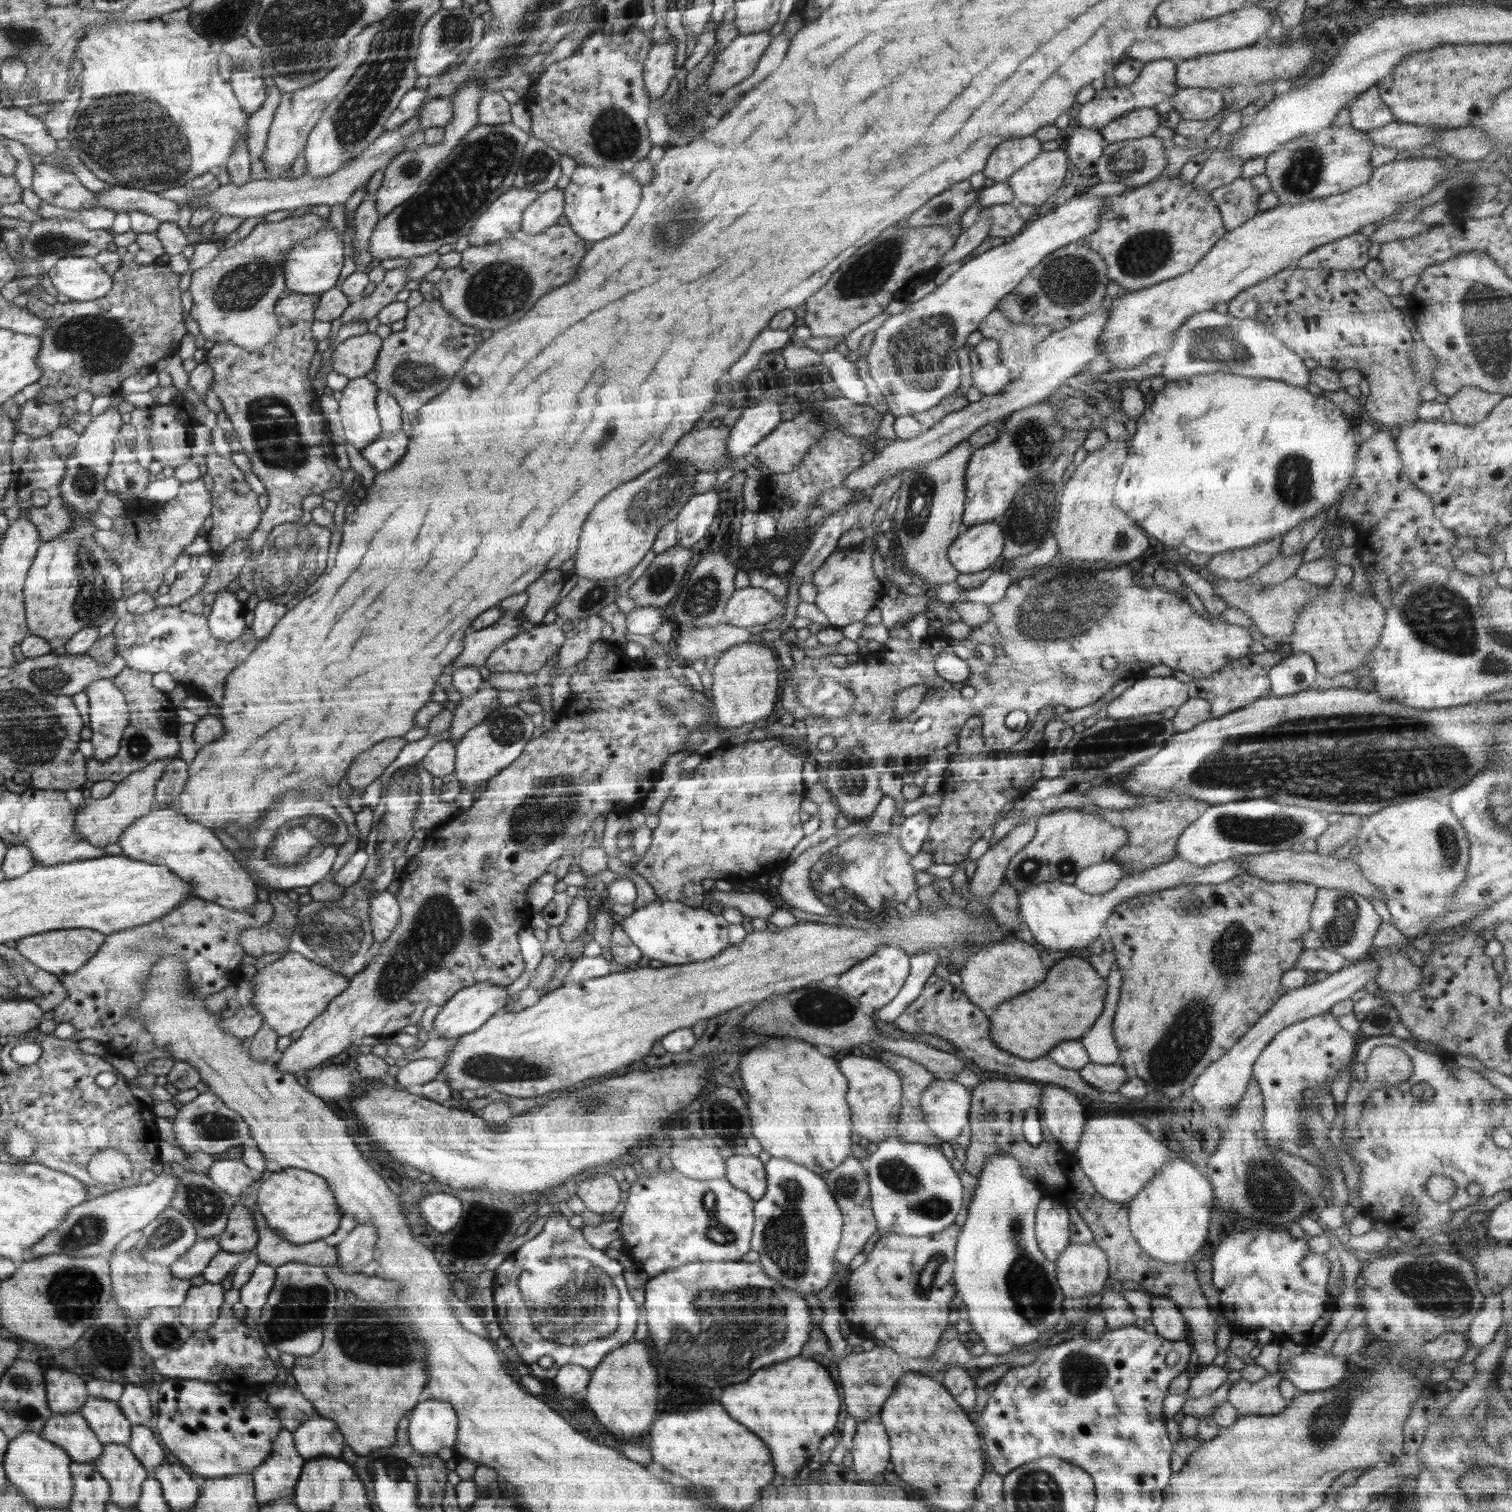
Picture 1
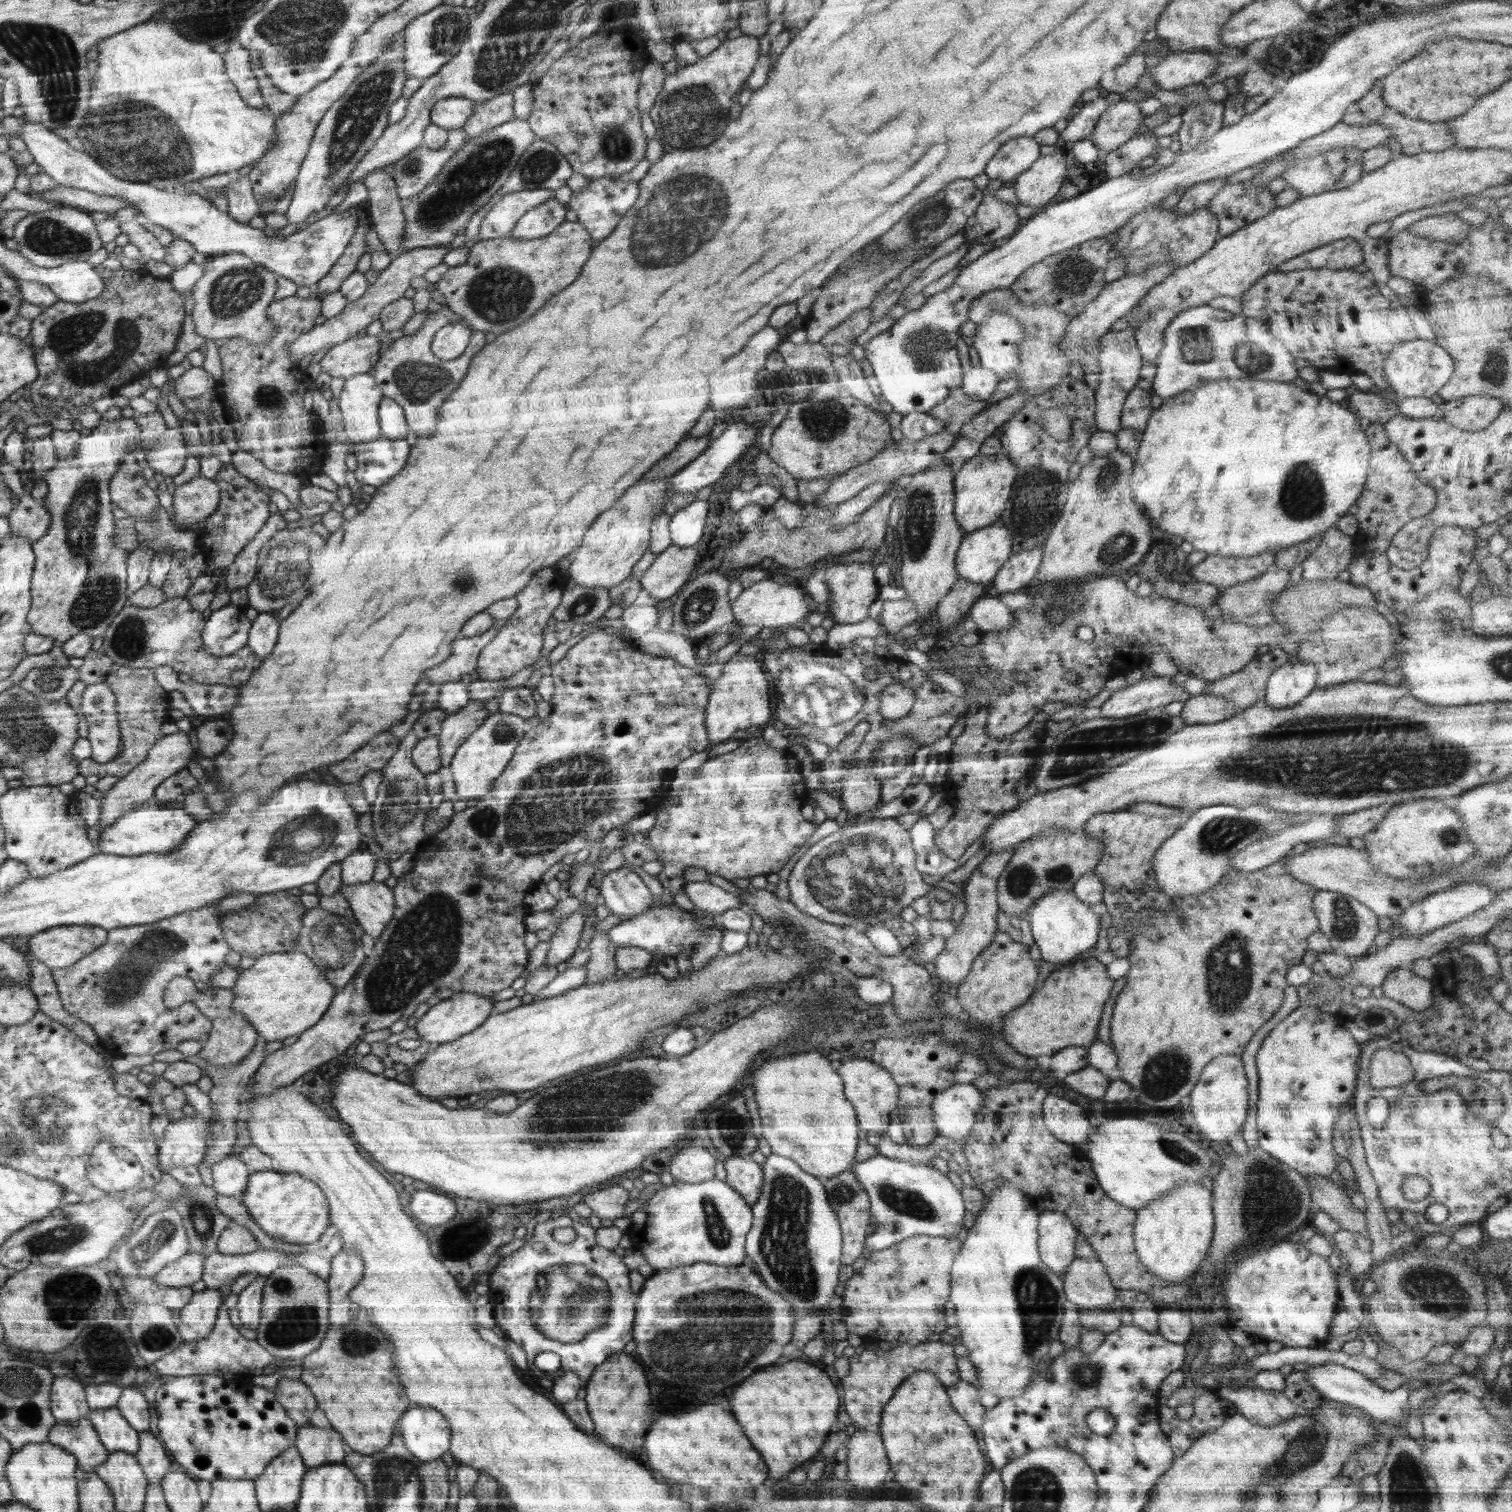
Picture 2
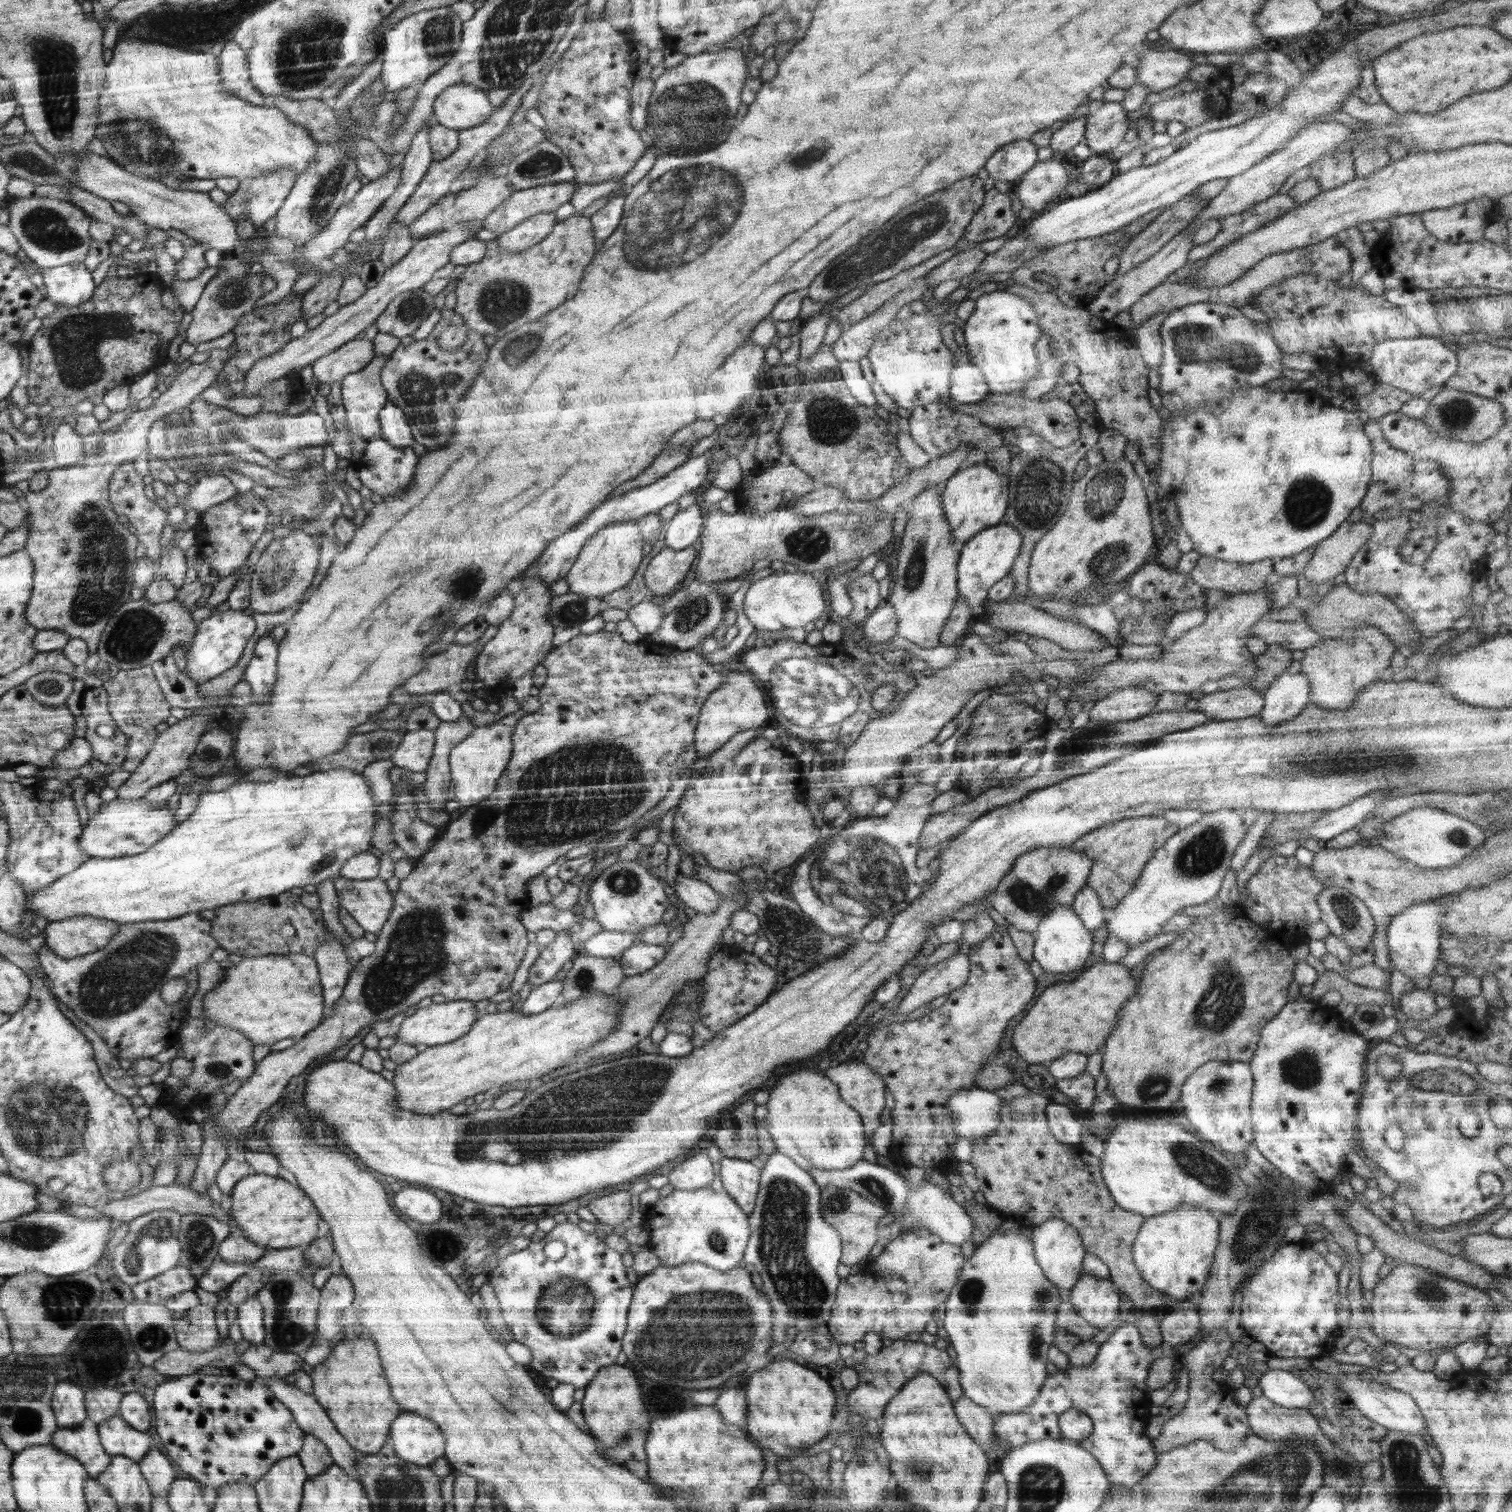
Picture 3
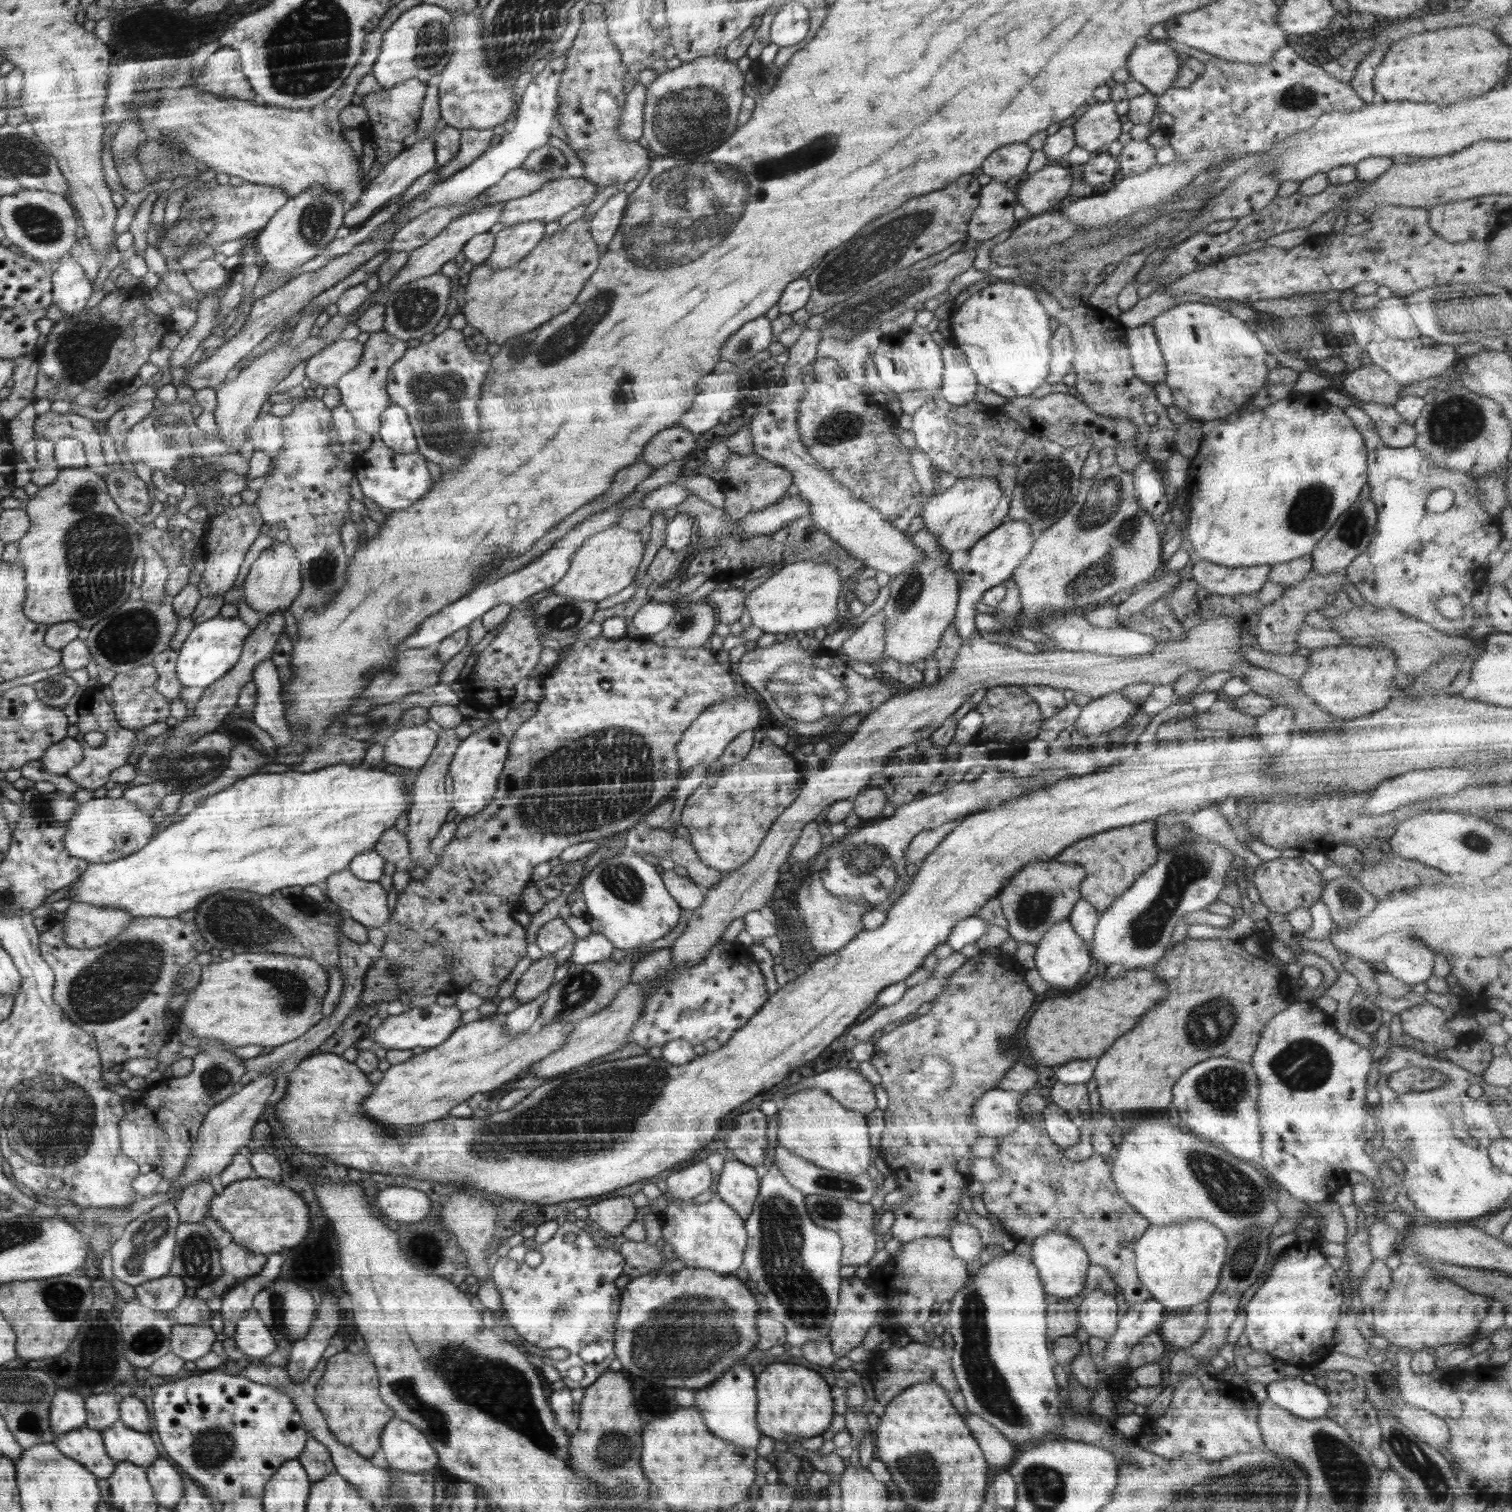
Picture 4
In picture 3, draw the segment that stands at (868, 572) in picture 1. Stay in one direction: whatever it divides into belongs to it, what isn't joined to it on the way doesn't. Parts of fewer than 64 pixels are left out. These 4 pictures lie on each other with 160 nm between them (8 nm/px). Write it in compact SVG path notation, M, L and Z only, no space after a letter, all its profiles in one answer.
M850 571L845 576L848 578L846 583L846 592L854 602L854 608L848 616L848 620L858 625L860 622L866 622L873 610L881 605L881 596L879 593L878 581L870 574L854 577L851 581Z

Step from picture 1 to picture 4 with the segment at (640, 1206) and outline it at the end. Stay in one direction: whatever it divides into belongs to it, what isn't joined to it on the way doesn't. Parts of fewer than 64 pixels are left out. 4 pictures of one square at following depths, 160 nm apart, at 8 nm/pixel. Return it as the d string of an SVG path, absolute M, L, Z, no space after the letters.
M674 1199L659 1214L662 1226L662 1244L670 1256L687 1267L708 1269L720 1274L730 1274L743 1264L747 1245L745 1221L735 1208L722 1199L710 1199L706 1203L694 1203L693 1199Z

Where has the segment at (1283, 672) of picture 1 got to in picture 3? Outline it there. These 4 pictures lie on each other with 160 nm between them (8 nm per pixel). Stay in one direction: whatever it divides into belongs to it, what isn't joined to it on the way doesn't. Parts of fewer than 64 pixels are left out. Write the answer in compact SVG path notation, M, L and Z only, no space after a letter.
M1285 671L1262 693L1264 704L1258 716L1268 726L1299 716L1310 703L1310 691L1306 674Z

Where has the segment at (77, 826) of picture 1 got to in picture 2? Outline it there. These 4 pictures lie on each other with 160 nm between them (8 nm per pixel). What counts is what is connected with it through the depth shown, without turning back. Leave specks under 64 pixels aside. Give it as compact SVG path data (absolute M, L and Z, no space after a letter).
M178 731L168 736L163 736L159 743L148 752L147 759L140 763L138 767L135 767L130 774L119 778L119 782L101 798L101 815L95 828L100 830L111 826L111 824L117 822L117 819L120 819L121 816L124 816L132 809L146 802L153 802L156 787L162 784L163 780L166 780L169 776L184 770L184 766L190 763L192 752L194 750L192 750L190 740L188 740L186 734L180 734L180 731Z

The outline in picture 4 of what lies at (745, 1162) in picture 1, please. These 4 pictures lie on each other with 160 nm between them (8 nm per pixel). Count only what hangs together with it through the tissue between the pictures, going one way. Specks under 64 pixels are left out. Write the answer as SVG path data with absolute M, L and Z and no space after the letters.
M726 1160L719 1175L718 1194L746 1221L759 1193L760 1175L756 1167L747 1166L738 1160Z

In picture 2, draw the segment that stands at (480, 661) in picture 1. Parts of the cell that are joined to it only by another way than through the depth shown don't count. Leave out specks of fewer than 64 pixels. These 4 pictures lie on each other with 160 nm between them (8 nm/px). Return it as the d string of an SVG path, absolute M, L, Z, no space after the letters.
M492 627L480 636L456 640L456 652L452 652L452 660L448 660L448 664L440 664L440 668L432 668L432 672L426 676L429 683L442 685L469 676L478 665L479 656L496 634L498 630Z

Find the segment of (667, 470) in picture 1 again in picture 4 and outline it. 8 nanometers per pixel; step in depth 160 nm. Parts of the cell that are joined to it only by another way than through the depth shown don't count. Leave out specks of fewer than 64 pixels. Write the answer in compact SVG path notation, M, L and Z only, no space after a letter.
M617 524L612 525L581 543L580 548L572 555L566 574L552 586L552 592L571 599L594 601L597 604L632 584L634 576L638 574L638 566L642 566L642 552L644 544L640 542L638 531L624 530Z

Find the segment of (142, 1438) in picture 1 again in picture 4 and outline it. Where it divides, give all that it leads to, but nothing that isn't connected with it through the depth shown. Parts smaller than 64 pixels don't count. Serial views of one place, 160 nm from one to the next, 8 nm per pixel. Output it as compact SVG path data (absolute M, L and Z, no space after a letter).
M162 1457L147 1467L148 1480L151 1480L152 1488L155 1489L156 1500L161 1507L174 1510L184 1492L178 1469Z

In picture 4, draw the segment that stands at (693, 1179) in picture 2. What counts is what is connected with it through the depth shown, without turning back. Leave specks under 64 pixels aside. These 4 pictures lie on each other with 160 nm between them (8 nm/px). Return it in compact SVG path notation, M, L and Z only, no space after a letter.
M702 1160L683 1170L672 1171L665 1181L667 1192L674 1199L694 1199L698 1194L706 1192L713 1180L709 1165Z

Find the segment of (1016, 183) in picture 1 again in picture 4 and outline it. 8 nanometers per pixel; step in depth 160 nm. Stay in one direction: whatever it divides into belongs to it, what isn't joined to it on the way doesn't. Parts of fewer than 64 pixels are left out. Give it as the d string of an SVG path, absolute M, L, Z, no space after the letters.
M1047 164L1042 170L1022 179L1016 189L1018 202L1028 211L1029 217L1050 213L1068 194L1072 181L1067 165Z

